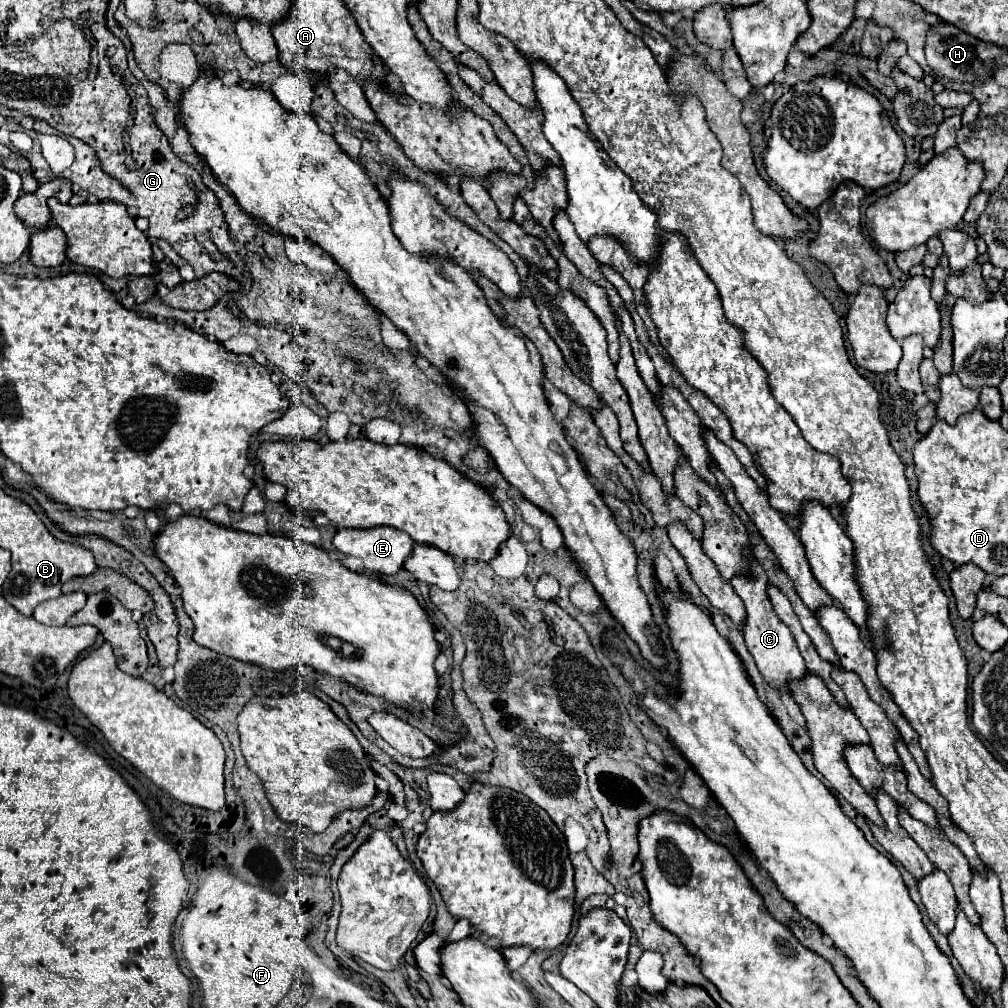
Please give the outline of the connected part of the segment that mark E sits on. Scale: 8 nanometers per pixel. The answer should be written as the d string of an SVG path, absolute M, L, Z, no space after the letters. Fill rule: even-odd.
M374 526L374 528L340 528L332 540L334 548L344 552L346 556L356 556L364 562L366 570L380 572L380 574L396 574L406 556L412 552L412 538L402 530L390 526Z

